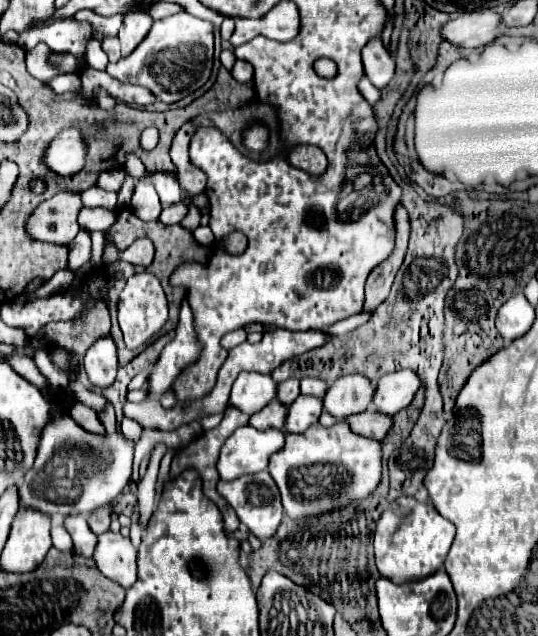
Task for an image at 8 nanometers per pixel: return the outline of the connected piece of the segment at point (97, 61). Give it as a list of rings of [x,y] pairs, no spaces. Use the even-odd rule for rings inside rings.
[[[90,39],[86,46],[87,63],[97,70],[105,70],[108,57],[101,47],[101,42],[96,39]]]

